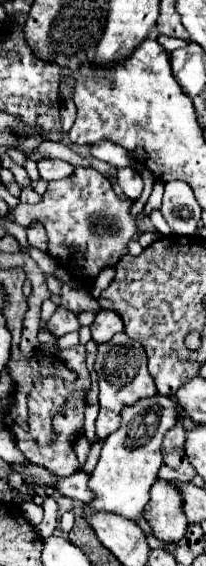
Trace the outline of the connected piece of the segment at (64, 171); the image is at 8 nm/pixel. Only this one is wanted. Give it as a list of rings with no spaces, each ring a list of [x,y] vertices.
[[[41,159],[41,161],[37,161],[37,169],[39,169],[41,179],[53,181],[53,179],[69,177],[75,167],[67,161],[61,161],[61,159]]]

